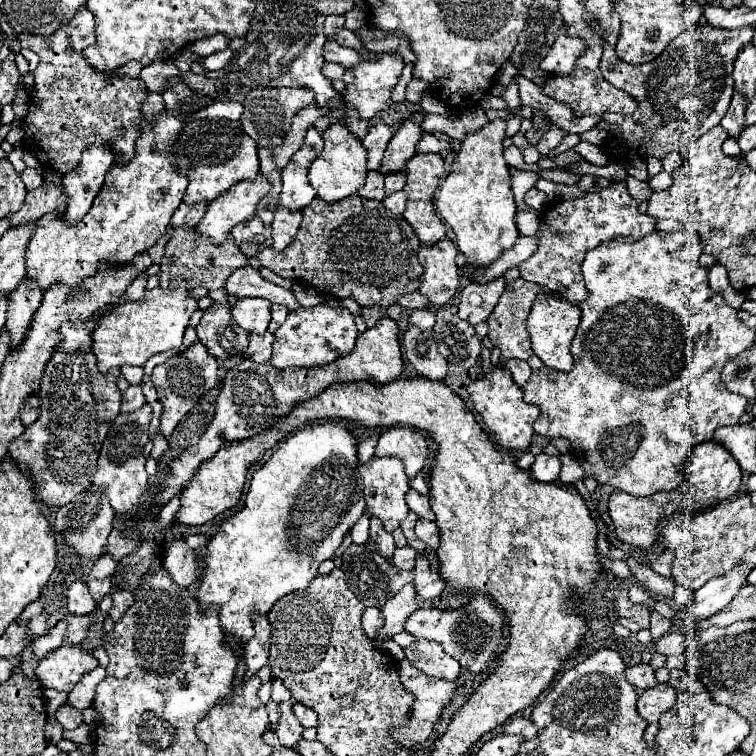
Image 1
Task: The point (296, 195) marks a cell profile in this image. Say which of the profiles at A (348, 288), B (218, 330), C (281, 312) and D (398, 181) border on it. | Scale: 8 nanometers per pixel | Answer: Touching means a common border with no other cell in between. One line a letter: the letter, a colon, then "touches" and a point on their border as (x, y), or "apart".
A: touches (308, 204)
B: apart
C: apart
D: apart

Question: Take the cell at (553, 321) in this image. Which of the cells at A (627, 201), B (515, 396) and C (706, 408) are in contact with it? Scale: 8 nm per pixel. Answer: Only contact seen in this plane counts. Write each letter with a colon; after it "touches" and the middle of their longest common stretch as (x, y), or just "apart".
A: touches (570, 302)
B: apart
C: touches (569, 347)

